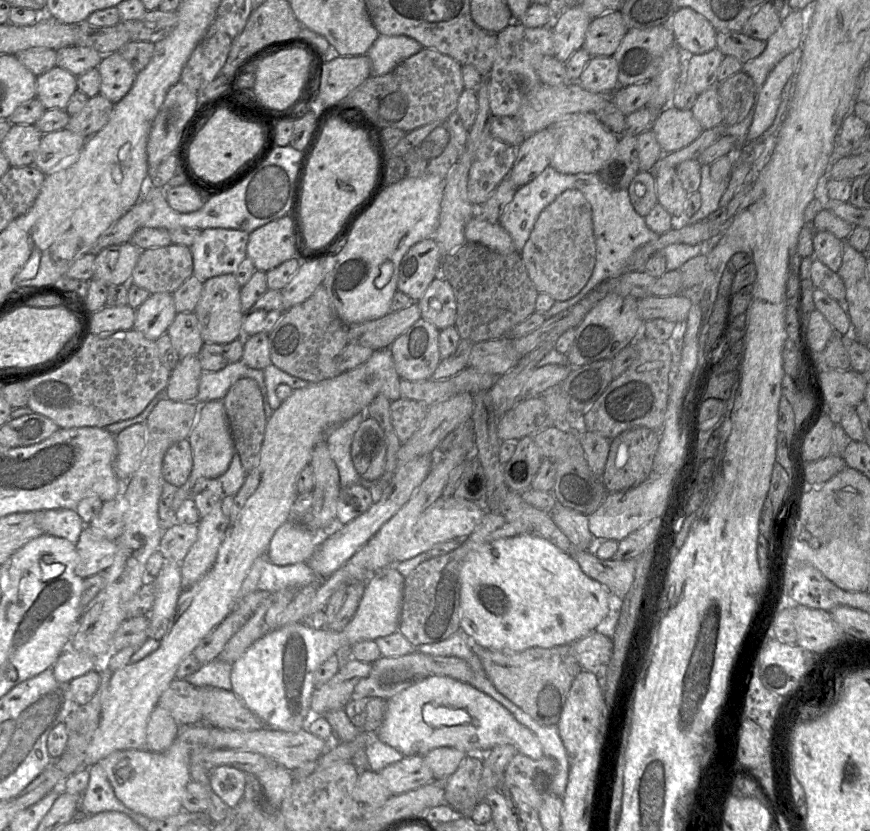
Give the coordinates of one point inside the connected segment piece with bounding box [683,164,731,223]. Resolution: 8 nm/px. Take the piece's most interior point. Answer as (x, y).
(711, 192)

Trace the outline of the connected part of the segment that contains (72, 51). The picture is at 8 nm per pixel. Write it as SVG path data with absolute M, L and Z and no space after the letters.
M69 46L57 51L57 66L80 76L92 68L97 68L102 56L91 47Z

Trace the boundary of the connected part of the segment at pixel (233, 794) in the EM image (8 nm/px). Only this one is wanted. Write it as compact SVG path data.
M218 766L210 773L213 791L232 809L243 798L247 774L231 766Z

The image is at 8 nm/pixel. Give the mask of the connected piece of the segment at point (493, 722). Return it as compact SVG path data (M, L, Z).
M430 675L390 698L385 719L375 735L405 757L424 756L439 747L486 753L503 744L515 746L518 752L534 760L544 757L535 733L519 723L504 706L473 685L442 675Z

